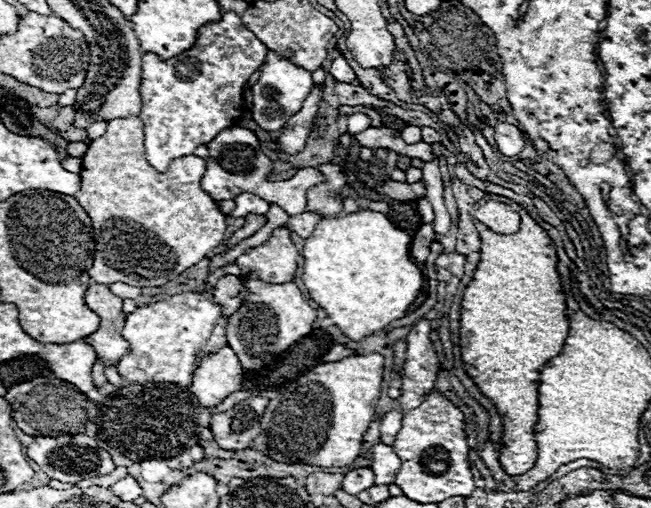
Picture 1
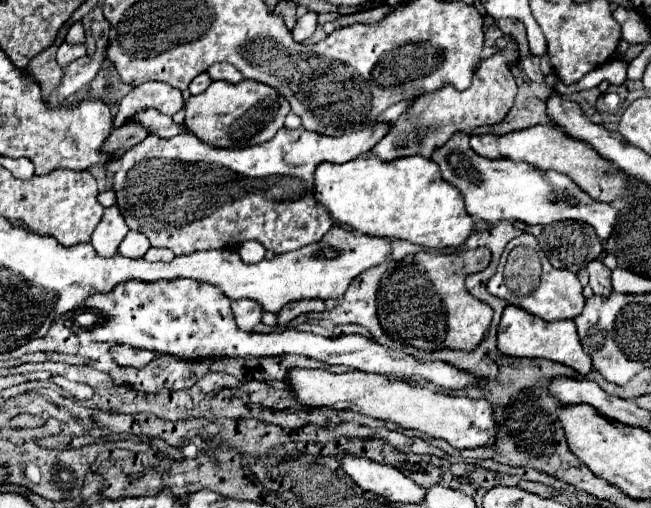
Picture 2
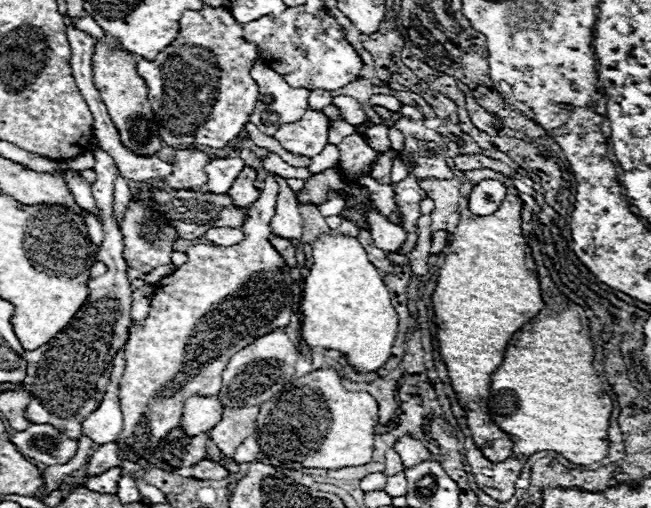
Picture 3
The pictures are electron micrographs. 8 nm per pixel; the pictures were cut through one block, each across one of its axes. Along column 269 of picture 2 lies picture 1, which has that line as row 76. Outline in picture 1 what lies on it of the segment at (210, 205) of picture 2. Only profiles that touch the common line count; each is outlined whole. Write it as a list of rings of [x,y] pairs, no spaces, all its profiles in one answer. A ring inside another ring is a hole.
[[[224,12],[220,22],[210,22],[208,26],[200,26],[200,34],[196,36],[196,46],[178,54],[170,60],[160,60],[156,54],[148,52],[142,56],[142,84],[140,94],[144,108],[138,118],[146,126],[146,158],[158,170],[166,172],[170,162],[182,156],[190,156],[200,144],[208,144],[216,138],[220,130],[232,128],[248,110],[244,104],[244,82],[264,64],[268,48],[242,26],[240,16],[236,12]]]

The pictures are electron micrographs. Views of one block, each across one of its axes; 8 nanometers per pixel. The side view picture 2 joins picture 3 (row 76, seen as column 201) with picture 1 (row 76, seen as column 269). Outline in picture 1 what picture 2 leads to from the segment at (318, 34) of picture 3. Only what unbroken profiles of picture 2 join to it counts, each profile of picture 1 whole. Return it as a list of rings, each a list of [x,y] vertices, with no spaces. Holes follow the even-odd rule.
[[[342,56],[332,62],[330,74],[332,74],[338,82],[346,82],[346,84],[356,84],[356,82],[358,82],[358,80],[356,80],[356,74],[354,74],[352,68],[350,68],[350,64],[348,64]]]

